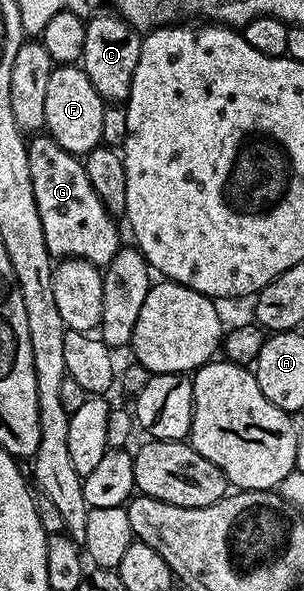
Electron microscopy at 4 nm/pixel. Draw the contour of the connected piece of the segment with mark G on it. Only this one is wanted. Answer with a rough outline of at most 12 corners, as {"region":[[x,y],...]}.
{"region":[[27,147],[49,255],[109,264],[123,246],[84,163]]}

